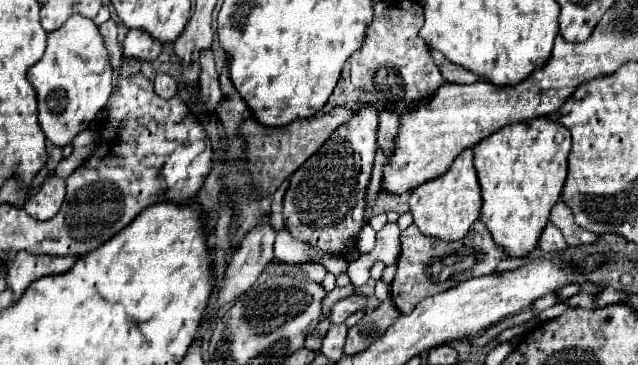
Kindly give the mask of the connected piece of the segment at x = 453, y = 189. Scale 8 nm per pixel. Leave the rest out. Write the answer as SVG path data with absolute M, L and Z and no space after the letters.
M464 149L444 175L430 179L410 191L410 211L414 223L424 235L438 237L444 241L460 241L466 237L470 225L480 217L482 189L472 159L472 149Z

